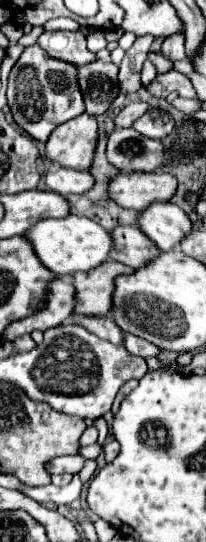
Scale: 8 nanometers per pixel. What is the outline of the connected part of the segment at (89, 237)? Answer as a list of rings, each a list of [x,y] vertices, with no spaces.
[[[66,216],[60,220],[42,220],[42,224],[36,224],[30,232],[30,242],[34,244],[36,256],[50,268],[54,274],[74,274],[74,272],[88,272],[104,262],[110,260],[112,250],[112,236],[106,228],[102,228],[98,222],[82,216]]]

